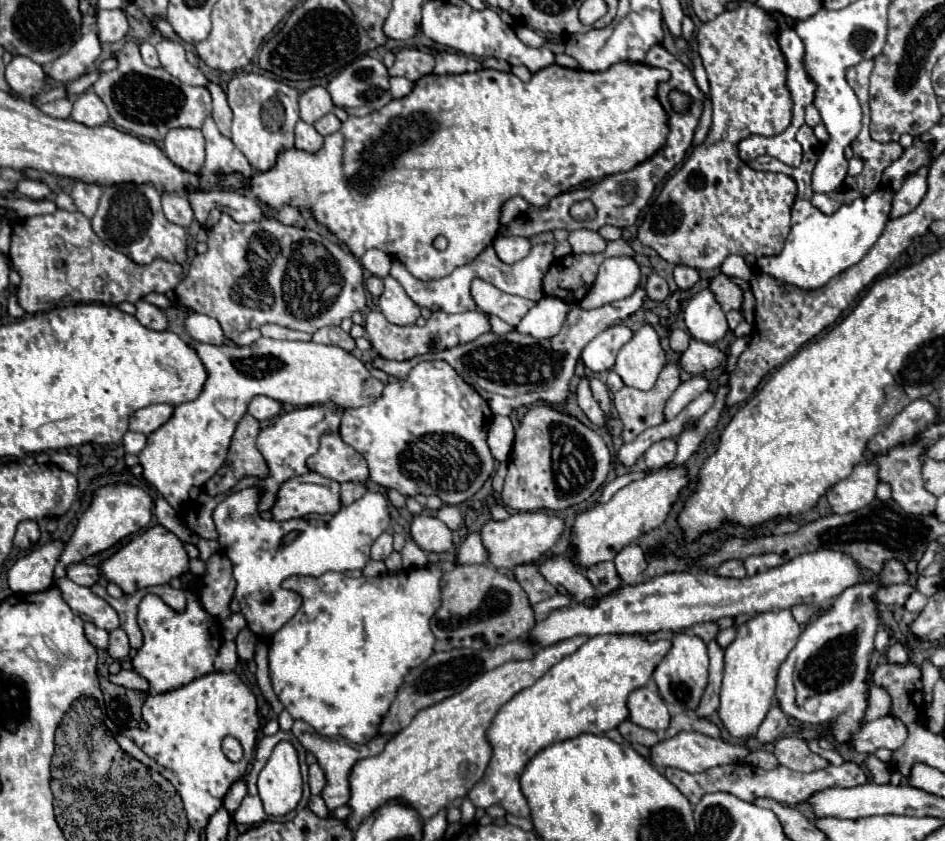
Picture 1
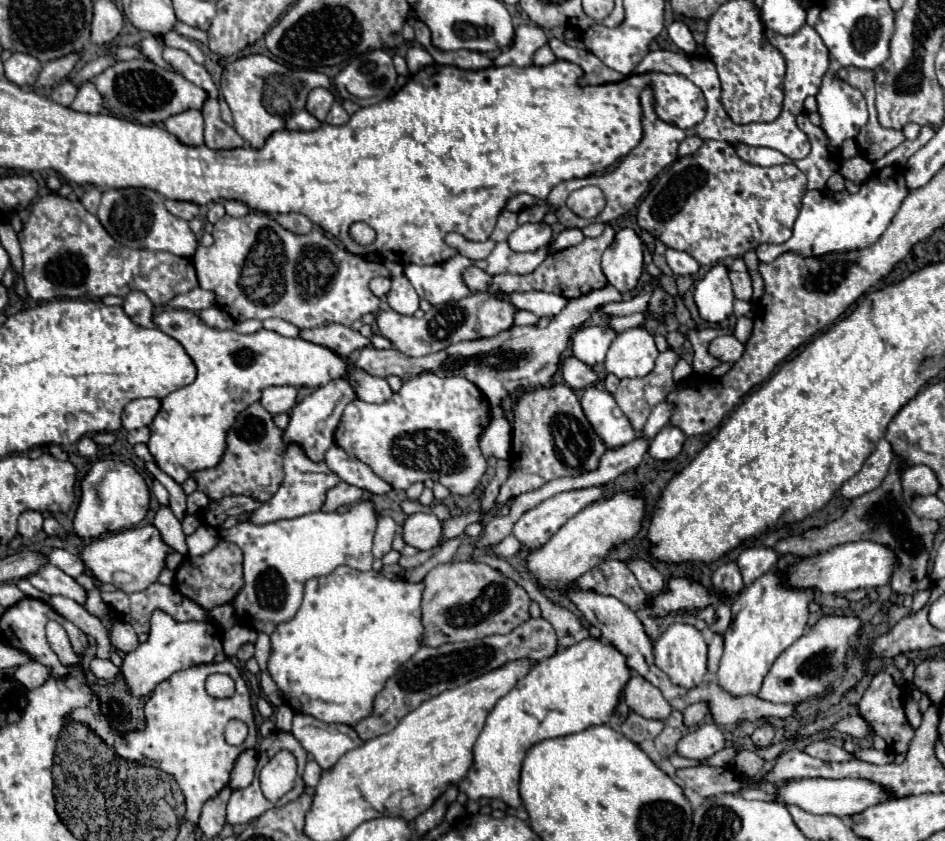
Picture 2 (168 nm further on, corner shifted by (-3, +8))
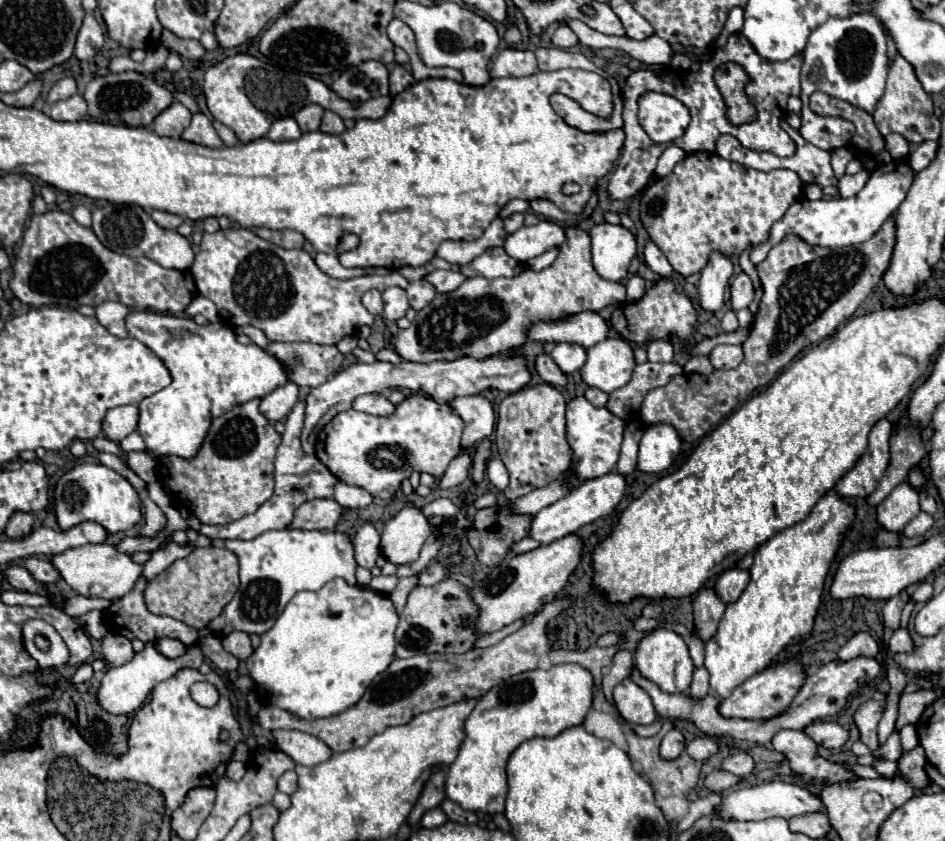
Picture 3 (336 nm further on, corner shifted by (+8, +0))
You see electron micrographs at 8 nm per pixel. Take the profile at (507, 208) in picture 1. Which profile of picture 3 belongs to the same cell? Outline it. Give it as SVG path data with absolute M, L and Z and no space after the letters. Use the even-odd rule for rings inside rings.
M511 200L503 210L501 210L501 218L507 218L507 216L511 216L511 214L515 214L515 212L527 212L529 210L529 202L527 200Z

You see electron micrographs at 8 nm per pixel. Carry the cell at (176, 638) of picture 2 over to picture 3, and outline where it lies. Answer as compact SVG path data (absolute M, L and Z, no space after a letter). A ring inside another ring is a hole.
M147 642L147 644L145 644L145 650L139 652L139 654L135 654L131 662L123 664L123 666L111 666L111 668L105 672L105 676L103 676L103 680L101 680L101 686L99 686L99 690L97 690L97 702L99 702L99 706L101 706L105 712L109 712L109 714L133 714L135 710L139 710L139 708L143 706L145 698L151 694L151 690L153 690L159 682L171 678L173 674L177 674L177 672L183 670L183 668L199 668L201 662L203 662L203 652L199 650L197 644L189 646L189 652L187 652L185 656L175 658L175 660L169 660L169 658L161 656L161 654L155 650L153 642Z

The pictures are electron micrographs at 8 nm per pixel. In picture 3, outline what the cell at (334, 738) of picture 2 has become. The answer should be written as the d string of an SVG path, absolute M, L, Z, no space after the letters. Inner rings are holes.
M273 730L275 744L281 752L285 752L295 764L303 766L317 766L325 762L333 752L331 748L321 742L317 736L299 732L299 730Z

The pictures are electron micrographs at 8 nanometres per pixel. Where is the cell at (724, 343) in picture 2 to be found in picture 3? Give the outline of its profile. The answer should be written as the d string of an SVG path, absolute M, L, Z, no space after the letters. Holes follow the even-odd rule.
M719 344L711 350L709 358L711 358L711 364L715 368L737 368L743 360L743 348L741 346Z

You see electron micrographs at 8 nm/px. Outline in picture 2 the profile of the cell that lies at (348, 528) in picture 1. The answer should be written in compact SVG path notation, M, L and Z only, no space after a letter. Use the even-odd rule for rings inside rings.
M368 498L360 500L346 512L320 510L262 526L238 522L236 526L222 530L220 536L234 542L244 554L244 586L232 602L236 608L236 622L254 628L256 632L272 634L278 624L296 616L302 604L302 588L306 580L330 574L342 564L356 570L372 570L372 538L376 524L378 514L374 502Z

